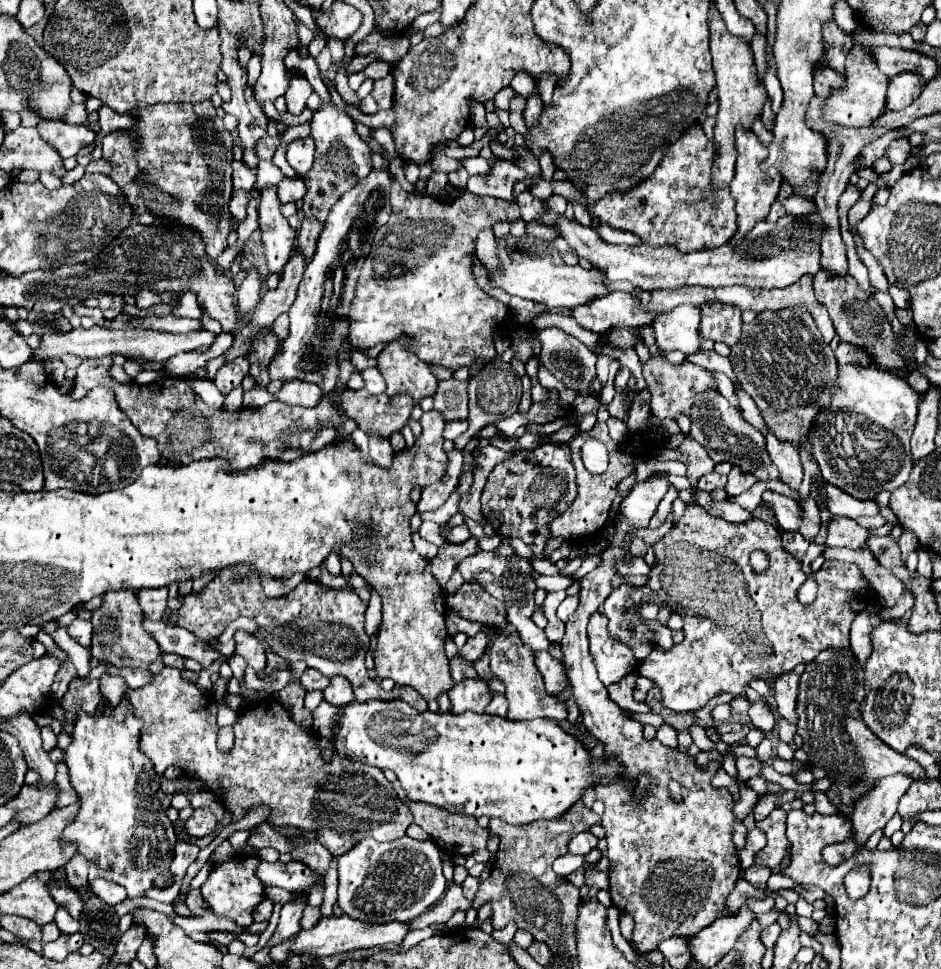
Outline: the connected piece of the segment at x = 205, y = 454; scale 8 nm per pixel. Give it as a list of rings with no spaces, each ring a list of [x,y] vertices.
[[[102,356],[96,360],[82,360],[78,366],[74,386],[70,396],[80,400],[94,386],[106,386],[114,392],[120,410],[130,418],[130,422],[140,430],[140,434],[154,438],[158,442],[158,450],[164,458],[176,458],[180,464],[204,460],[204,458],[222,458],[234,470],[244,470],[260,464],[264,458],[276,458],[286,448],[300,446],[308,452],[308,446],[316,438],[316,422],[330,418],[332,426],[342,424],[340,412],[336,412],[336,404],[330,406],[330,398],[338,400],[338,392],[322,396],[316,408],[288,406],[282,402],[270,402],[262,408],[242,408],[240,412],[228,412],[224,408],[210,408],[202,402],[202,398],[190,388],[186,380],[180,380],[178,388],[162,388],[162,386],[136,386],[136,384],[120,384],[110,378],[108,368],[112,366],[112,358]]]

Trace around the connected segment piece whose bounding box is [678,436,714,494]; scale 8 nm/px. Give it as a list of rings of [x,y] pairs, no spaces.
[[[688,436],[682,440],[682,444],[678,446],[678,450],[682,452],[682,462],[688,466],[686,478],[690,480],[690,484],[692,484],[690,492],[694,494],[698,478],[704,476],[704,474],[708,474],[708,472],[712,472],[714,470],[714,462],[706,454],[706,450],[700,444],[696,444],[696,440],[692,440]]]

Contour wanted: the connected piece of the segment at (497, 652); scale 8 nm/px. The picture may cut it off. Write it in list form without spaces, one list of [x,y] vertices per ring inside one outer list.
[[[518,632],[502,634],[490,644],[490,670],[496,678],[500,678],[506,686],[506,698],[510,702],[508,720],[534,720],[534,718],[550,718],[564,720],[568,716],[566,702],[550,698],[544,690],[542,676],[534,664],[534,650],[530,650],[518,636]]]

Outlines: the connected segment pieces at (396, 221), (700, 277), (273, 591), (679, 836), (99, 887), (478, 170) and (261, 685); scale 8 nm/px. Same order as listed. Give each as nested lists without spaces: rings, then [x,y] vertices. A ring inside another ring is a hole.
[[[392,182],[390,206],[390,222],[388,226],[378,228],[372,250],[360,270],[358,288],[348,312],[350,328],[346,340],[350,346],[356,350],[368,350],[380,342],[388,344],[400,336],[406,336],[408,348],[428,364],[440,364],[456,370],[458,366],[470,366],[474,358],[488,362],[494,360],[496,350],[492,336],[496,326],[508,320],[508,306],[478,288],[470,270],[470,256],[474,252],[476,236],[482,228],[492,228],[492,224],[500,220],[512,222],[520,218],[516,202],[510,204],[498,198],[482,198],[470,192],[464,192],[460,198],[440,202],[436,198],[404,192],[398,182]]]
[[[818,214],[808,216],[782,216],[776,224],[760,222],[756,224],[744,240],[738,244],[724,244],[712,250],[700,250],[684,254],[672,246],[614,246],[606,244],[592,232],[590,226],[582,226],[576,220],[566,220],[564,216],[556,222],[562,238],[586,258],[592,268],[606,272],[610,280],[628,280],[640,290],[666,290],[684,286],[746,286],[746,288],[780,288],[790,286],[804,274],[816,274],[820,270],[820,236],[824,226]]]
[[[294,574],[292,578],[264,578],[262,586],[268,596],[284,596],[290,594],[304,578],[304,574]]]
[[[652,478],[646,482],[638,482],[628,492],[628,496],[622,500],[620,524],[616,524],[616,536],[612,540],[612,546],[608,546],[604,550],[602,564],[578,580],[580,582],[580,592],[578,592],[580,604],[578,604],[576,612],[566,620],[566,634],[560,642],[562,654],[564,654],[564,664],[568,668],[568,680],[572,684],[572,692],[574,692],[574,698],[576,698],[576,704],[582,714],[586,730],[596,740],[604,742],[604,758],[606,756],[614,758],[624,768],[622,774],[614,782],[596,784],[594,790],[596,790],[596,798],[606,804],[606,810],[602,814],[602,828],[606,830],[606,842],[608,842],[610,898],[612,898],[614,908],[620,908],[622,912],[628,912],[634,918],[632,944],[636,946],[636,950],[654,950],[656,944],[660,944],[660,940],[664,940],[664,938],[696,934],[696,932],[700,932],[700,928],[708,926],[716,918],[726,916],[728,914],[726,896],[732,892],[732,888],[740,876],[740,860],[738,860],[738,854],[736,854],[736,848],[732,842],[732,834],[730,834],[732,824],[734,824],[734,814],[732,814],[734,800],[726,788],[716,790],[710,786],[710,780],[716,774],[716,770],[720,768],[720,764],[714,760],[702,770],[690,756],[682,754],[680,750],[666,748],[658,740],[648,742],[642,734],[644,726],[636,720],[624,718],[622,708],[608,698],[606,686],[600,684],[596,668],[594,668],[594,660],[588,650],[586,624],[588,624],[590,614],[594,614],[598,610],[598,606],[612,592],[610,580],[616,574],[614,560],[620,556],[626,556],[628,550],[624,550],[622,546],[628,548],[632,542],[632,536],[628,534],[628,530],[632,526],[648,526],[660,500],[664,498],[666,490],[668,490],[668,482],[664,478]],[[642,774],[648,776],[650,784],[644,788],[644,794],[636,800],[634,792],[636,792],[636,786],[638,786],[638,780]]]
[[[92,870],[90,876],[92,876],[92,880],[89,882],[92,891],[94,894],[98,894],[98,896],[102,894],[100,898],[102,898],[106,904],[120,904],[120,902],[124,902],[124,900],[128,898],[126,890],[124,890],[120,884],[98,878],[96,870]]]
[[[480,156],[463,158],[460,162],[470,176],[487,174],[492,168],[491,162]]]
[[[246,668],[246,676],[244,676],[244,684],[250,690],[258,690],[258,692],[268,692],[268,694],[276,694],[280,692],[290,680],[290,672],[288,670],[276,670],[276,672],[268,672],[266,676],[256,676],[256,672],[252,668]]]

